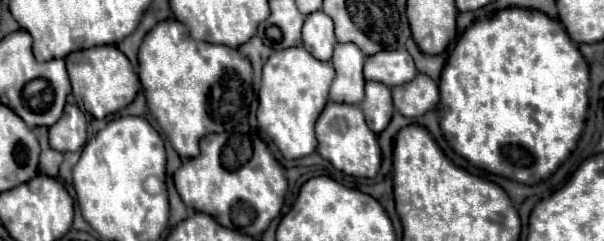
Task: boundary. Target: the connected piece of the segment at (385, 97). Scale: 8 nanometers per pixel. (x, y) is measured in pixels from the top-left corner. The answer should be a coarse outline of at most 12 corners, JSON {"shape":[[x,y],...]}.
{"shape":[[367,81],[361,109],[381,133],[393,115],[391,89]]}

